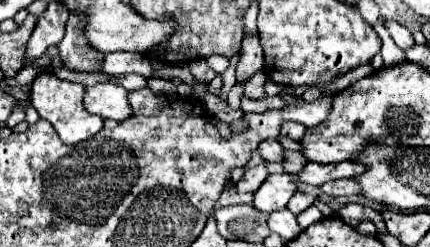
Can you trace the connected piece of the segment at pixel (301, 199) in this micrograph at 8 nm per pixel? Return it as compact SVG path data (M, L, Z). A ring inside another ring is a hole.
M296 192L294 194L294 198L288 202L288 210L292 212L292 214L300 214L300 212L304 212L308 206L312 206L314 204L314 196L312 194L306 194L306 192Z

